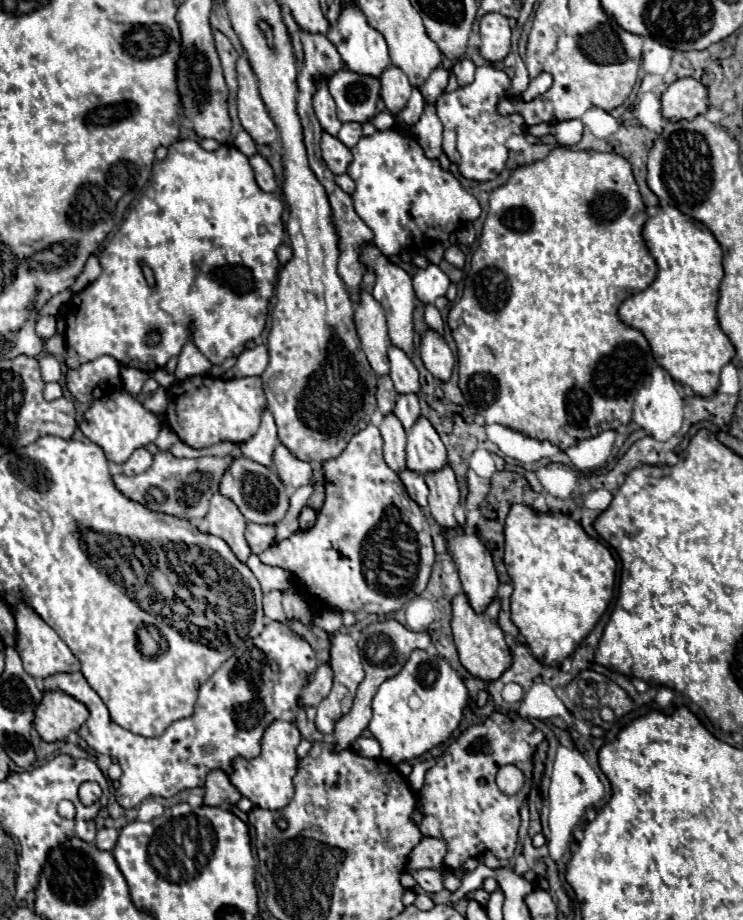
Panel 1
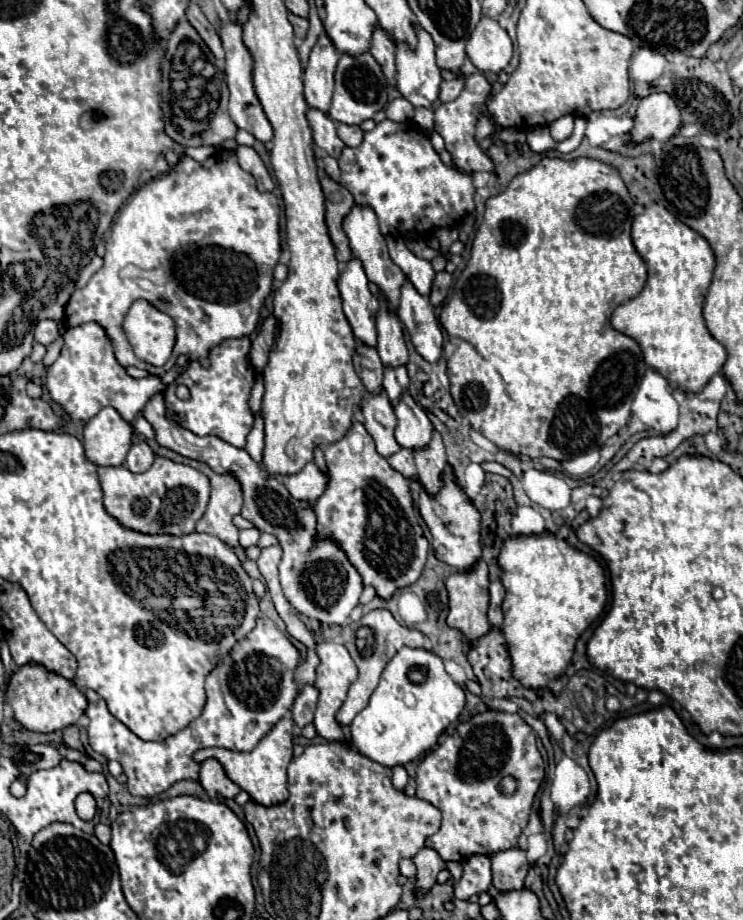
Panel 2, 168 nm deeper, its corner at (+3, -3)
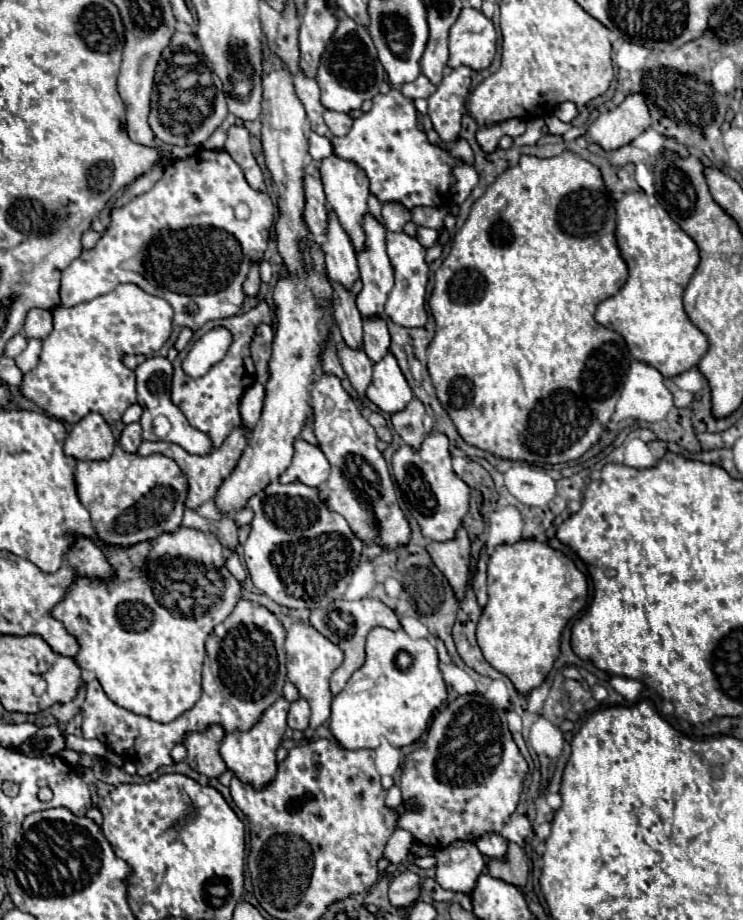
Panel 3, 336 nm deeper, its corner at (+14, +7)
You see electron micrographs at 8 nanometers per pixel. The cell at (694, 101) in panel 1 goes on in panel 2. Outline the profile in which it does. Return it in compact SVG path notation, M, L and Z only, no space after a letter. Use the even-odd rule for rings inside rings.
M651 93L641 99L633 127L627 133L629 143L639 145L647 139L667 141L681 129L681 111L671 95Z

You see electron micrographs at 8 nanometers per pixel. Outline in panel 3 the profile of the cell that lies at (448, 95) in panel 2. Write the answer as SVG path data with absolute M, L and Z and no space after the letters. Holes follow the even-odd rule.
M420 75L416 81L402 85L402 95L404 95L404 97L410 97L410 99L418 99L418 97L428 99L436 89L438 89L438 87L436 87L428 77Z

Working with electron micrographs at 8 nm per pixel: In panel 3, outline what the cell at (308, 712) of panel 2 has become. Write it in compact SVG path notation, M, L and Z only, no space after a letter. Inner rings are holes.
M304 697L292 701L290 703L290 711L288 711L288 727L290 729L306 729L308 727L308 719L310 719L308 701Z

